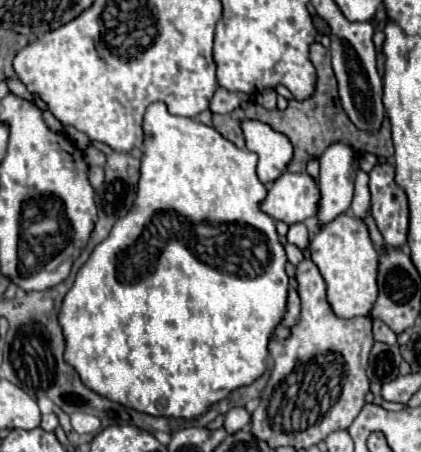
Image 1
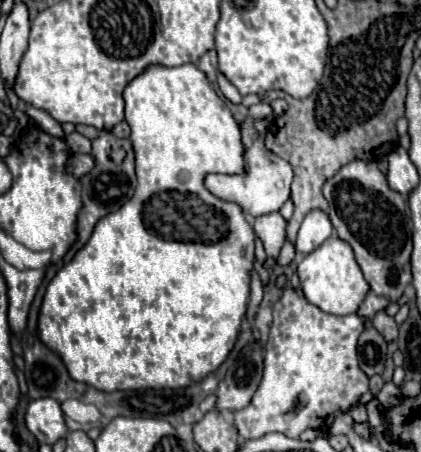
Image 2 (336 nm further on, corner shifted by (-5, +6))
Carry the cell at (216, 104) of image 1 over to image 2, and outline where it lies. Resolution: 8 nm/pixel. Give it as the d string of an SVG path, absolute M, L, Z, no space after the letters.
M212 52L204 54L198 62L198 68L208 76L208 80L214 84L216 82L216 76L218 76L218 62L216 62L216 56Z

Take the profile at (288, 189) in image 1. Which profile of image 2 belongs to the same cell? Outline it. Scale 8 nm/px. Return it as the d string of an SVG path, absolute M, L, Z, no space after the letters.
M264 140L262 144L256 146L256 142L246 148L246 154L244 154L246 162L248 162L248 172L246 176L222 176L222 174L210 174L206 176L204 184L206 188L222 198L222 200L228 200L228 202L236 202L244 208L246 214L250 214L252 218L258 218L258 216L264 216L264 214L270 214L270 212L278 212L282 208L282 204L286 200L290 200L290 186L292 186L292 178L294 178L294 172L292 172L292 166L276 156L274 152L266 150L264 146Z

